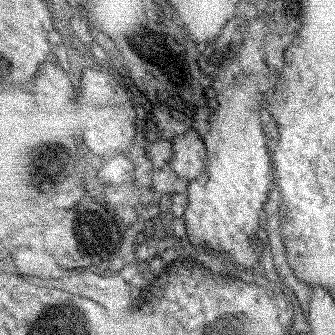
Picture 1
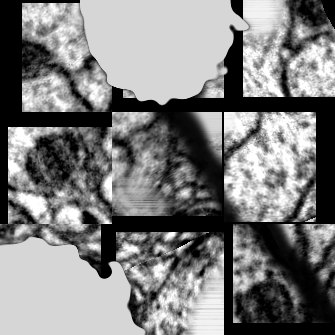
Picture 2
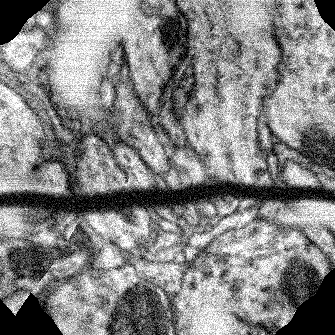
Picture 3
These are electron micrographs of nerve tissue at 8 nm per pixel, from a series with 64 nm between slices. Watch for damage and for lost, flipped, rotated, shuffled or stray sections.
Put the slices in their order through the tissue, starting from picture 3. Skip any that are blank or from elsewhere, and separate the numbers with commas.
3, 2, 1

